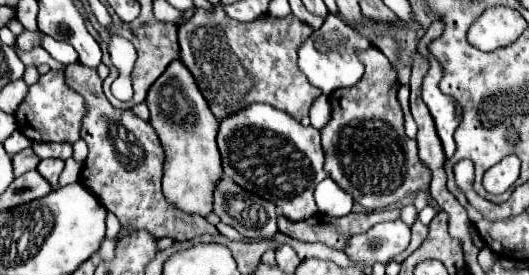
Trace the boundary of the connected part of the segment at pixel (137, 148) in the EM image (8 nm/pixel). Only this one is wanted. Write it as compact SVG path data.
M81 62L65 68L65 82L77 94L85 98L85 116L81 124L81 138L89 146L81 182L103 202L103 206L121 218L121 228L129 234L147 230L155 238L169 236L173 240L191 240L197 234L215 234L211 226L199 214L187 214L173 208L161 192L163 148L157 132L149 122L135 116L131 110L119 110L111 106L101 88L101 78L95 68Z

